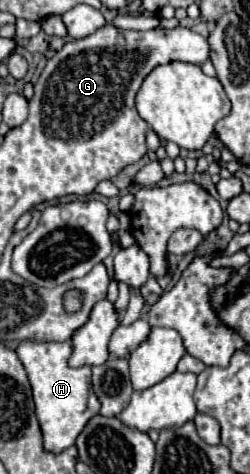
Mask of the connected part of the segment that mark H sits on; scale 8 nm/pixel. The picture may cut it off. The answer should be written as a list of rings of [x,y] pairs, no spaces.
[[[20,341],[16,347],[16,353],[28,373],[30,385],[32,385],[32,397],[36,405],[36,417],[42,429],[44,439],[44,451],[48,453],[60,453],[74,445],[76,437],[80,435],[82,427],[98,415],[98,399],[94,397],[90,389],[90,367],[68,367],[70,357],[70,343],[58,343],[58,341]]]

